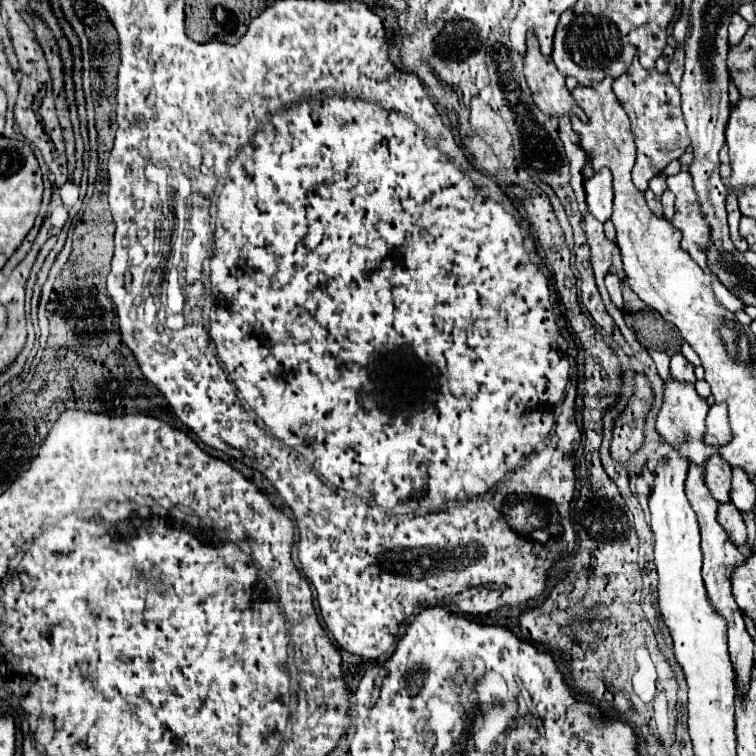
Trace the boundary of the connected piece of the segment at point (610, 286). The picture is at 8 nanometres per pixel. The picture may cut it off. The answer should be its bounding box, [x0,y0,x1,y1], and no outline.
[605,274,623,308]

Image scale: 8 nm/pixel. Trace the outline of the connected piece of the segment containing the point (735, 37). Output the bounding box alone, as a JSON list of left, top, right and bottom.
[729,14,749,46]

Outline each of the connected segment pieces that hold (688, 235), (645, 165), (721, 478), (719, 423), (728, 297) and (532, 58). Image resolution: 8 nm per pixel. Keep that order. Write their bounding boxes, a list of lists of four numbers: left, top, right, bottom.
[[667,172,711,274],[613,58,691,192],[705,454,731,502],[705,404,731,446],[713,278,745,312],[525,34,585,122]]

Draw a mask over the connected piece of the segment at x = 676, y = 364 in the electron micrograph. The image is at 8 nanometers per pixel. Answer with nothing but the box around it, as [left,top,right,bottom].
[671,354,695,382]

